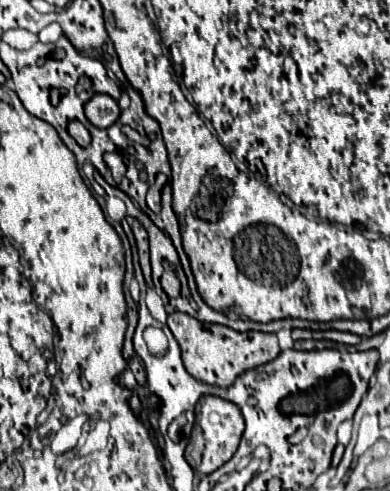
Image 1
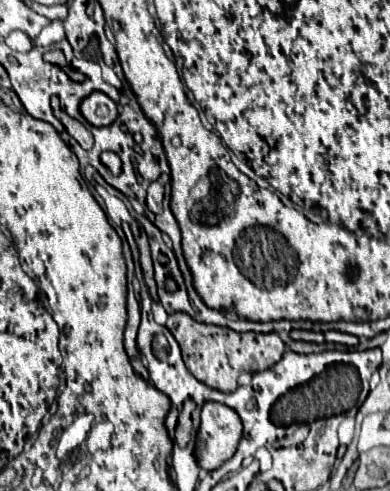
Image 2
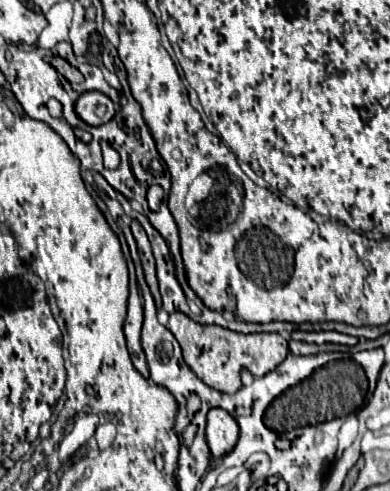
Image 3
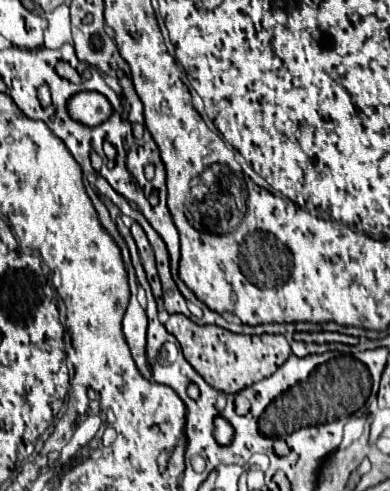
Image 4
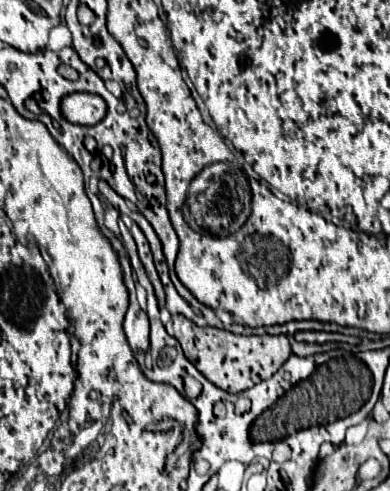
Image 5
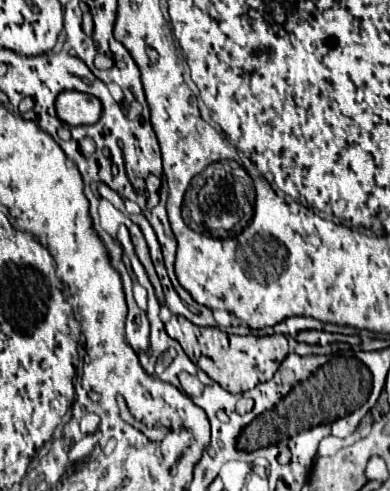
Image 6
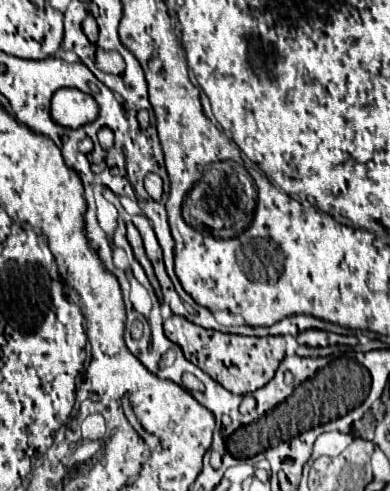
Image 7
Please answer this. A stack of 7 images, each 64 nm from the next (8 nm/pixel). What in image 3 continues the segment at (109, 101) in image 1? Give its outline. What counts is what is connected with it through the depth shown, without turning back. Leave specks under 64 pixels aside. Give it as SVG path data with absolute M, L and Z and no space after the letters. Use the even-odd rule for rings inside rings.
M84 92L76 100L74 112L90 126L106 124L114 116L114 102L102 92Z

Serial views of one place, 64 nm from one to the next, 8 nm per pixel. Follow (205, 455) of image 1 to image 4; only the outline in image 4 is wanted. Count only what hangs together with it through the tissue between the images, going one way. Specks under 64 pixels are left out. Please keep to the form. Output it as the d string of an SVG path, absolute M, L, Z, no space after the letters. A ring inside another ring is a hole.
M216 418L216 440L220 440L220 444L228 444L228 440L232 440L232 426L226 420Z

